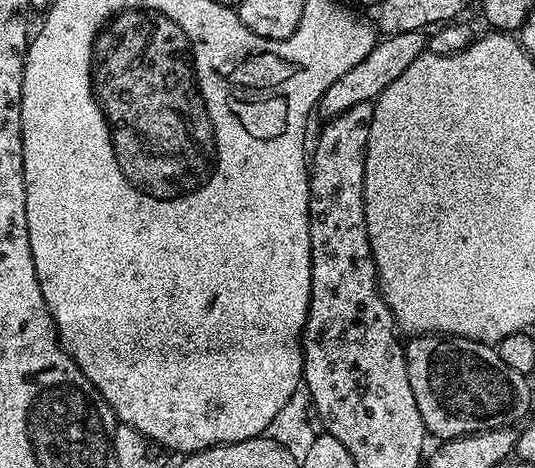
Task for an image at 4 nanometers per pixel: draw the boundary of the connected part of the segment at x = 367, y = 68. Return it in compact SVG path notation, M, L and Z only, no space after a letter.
M422 30L380 37L369 52L369 56L361 60L361 64L349 68L345 76L333 80L333 84L325 88L317 107L318 117L330 120L341 116L341 112L353 108L353 104L361 104L378 98L381 92L385 92L385 88L389 88L389 84L393 84L393 80L397 80L397 76L401 76L401 72L405 72L405 68L409 68L409 64L413 64L413 60L422 56L427 50L427 40L428 35Z

